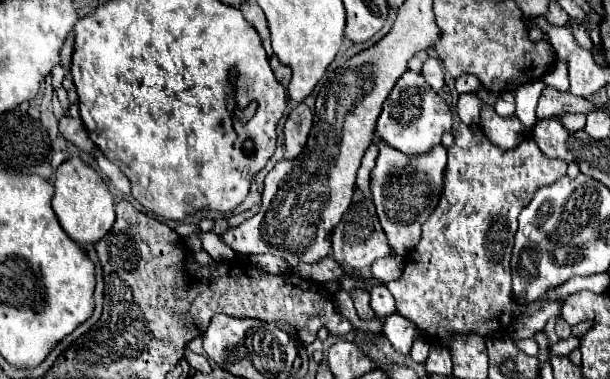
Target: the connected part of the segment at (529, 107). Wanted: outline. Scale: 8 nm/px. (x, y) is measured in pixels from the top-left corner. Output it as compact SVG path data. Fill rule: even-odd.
M538 80L538 82L518 86L514 94L516 96L516 116L522 118L522 122L528 128L532 128L532 124L536 122L536 102L538 102L542 88L544 88L544 82Z

